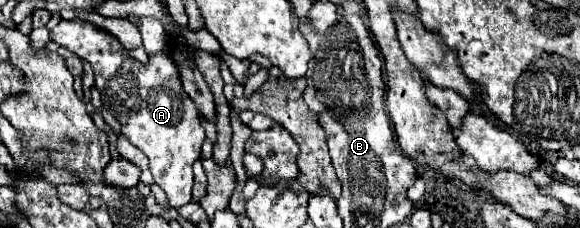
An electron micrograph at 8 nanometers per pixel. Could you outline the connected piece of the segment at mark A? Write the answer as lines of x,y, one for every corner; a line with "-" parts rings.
79,18
60,21
50,31
50,41
70,49
82,61
90,63
94,73
96,65
104,69
100,77
94,77
96,89
102,93
102,103
122,123
122,133
130,139
130,143
150,159
150,173
164,189
168,205
180,209
192,201
192,165
200,159
200,147
206,133
198,121
194,103
182,91
179,71
172,55
162,51
152,55
148,65
138,63
112,33

